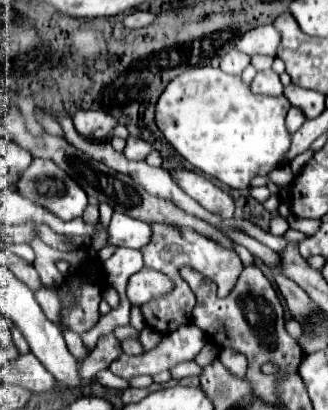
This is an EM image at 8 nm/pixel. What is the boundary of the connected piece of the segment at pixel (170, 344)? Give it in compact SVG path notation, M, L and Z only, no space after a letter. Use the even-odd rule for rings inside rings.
M187 323L179 329L175 329L171 335L165 335L161 343L141 355L125 355L121 353L113 363L111 371L123 379L131 379L135 375L155 375L159 371L171 369L179 361L195 359L195 355L201 351L201 347L207 343L207 337L203 331Z

